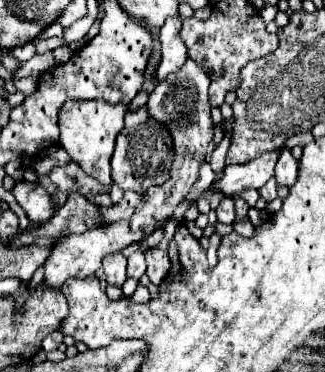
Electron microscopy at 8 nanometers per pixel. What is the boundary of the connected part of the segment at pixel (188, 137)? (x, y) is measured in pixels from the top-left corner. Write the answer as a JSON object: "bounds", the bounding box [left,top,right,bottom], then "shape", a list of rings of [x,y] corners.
{"bounds":[147,58,215,226],"shape":[[[187,58],[183,68],[179,72],[175,72],[175,76],[169,76],[163,84],[159,84],[149,94],[147,112],[149,112],[149,116],[153,116],[155,120],[165,124],[165,128],[169,130],[169,134],[173,138],[173,146],[175,146],[171,178],[165,184],[155,186],[157,226],[167,222],[167,218],[173,214],[173,210],[185,200],[185,196],[189,194],[189,190],[193,188],[193,184],[199,178],[201,164],[207,158],[207,146],[213,140],[213,128],[215,128],[211,114],[209,114],[209,110],[211,110],[209,96],[207,96],[209,82],[211,80],[209,80],[207,72],[203,72],[203,68],[199,68],[191,58]]]}

